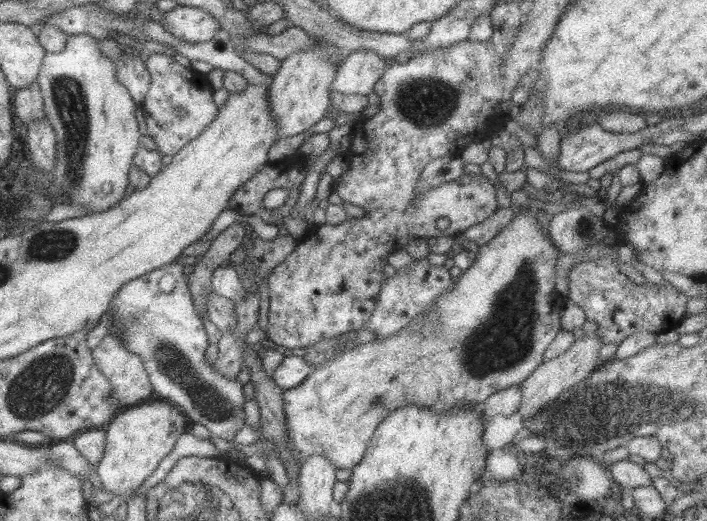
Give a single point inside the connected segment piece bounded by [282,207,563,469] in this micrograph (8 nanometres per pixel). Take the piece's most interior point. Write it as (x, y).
(490, 331)

